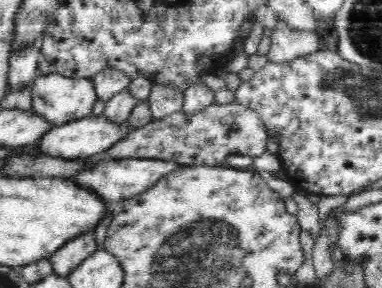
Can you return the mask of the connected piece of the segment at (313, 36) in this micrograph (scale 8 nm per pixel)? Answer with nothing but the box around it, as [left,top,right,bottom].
[266,19,321,62]

